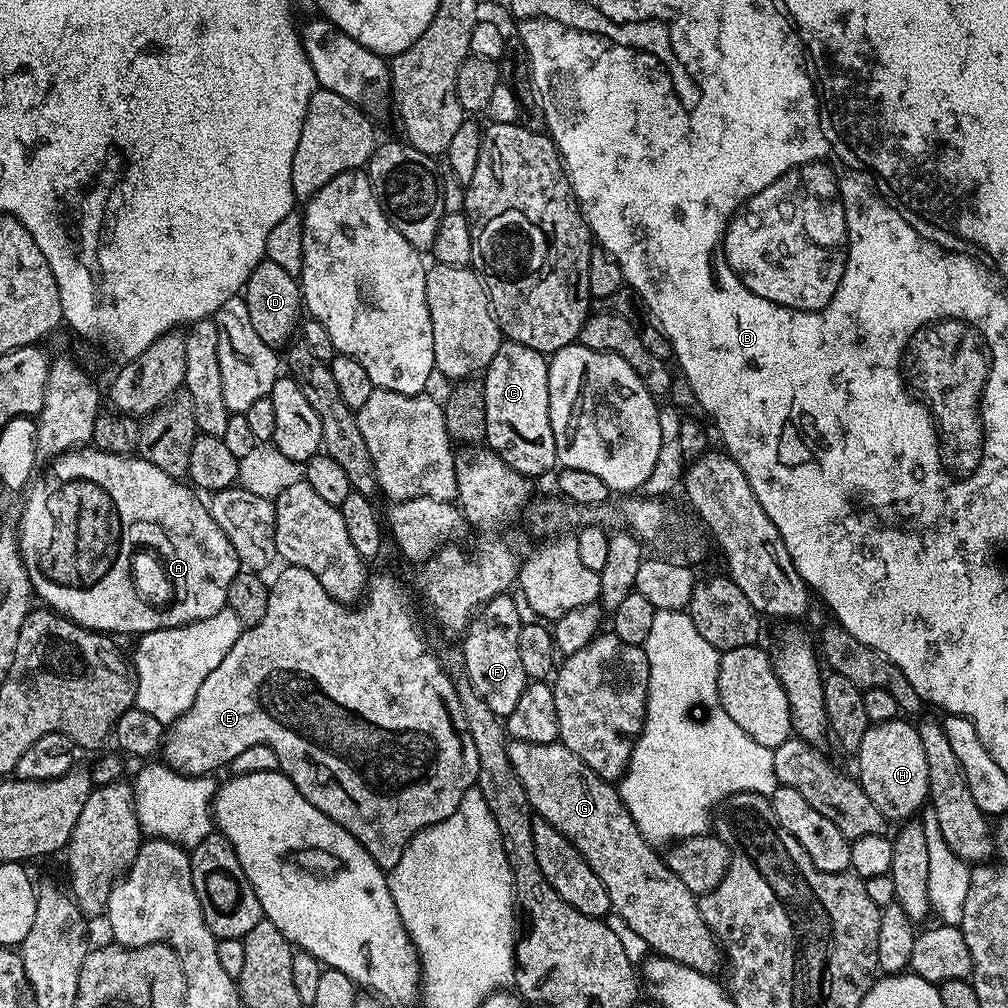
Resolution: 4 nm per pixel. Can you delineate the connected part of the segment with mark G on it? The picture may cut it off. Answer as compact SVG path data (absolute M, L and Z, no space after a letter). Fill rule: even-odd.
M509 739L508 753L526 790L526 798L533 813L550 822L550 826L561 832L576 847L578 854L586 858L590 870L594 870L602 886L606 886L606 894L612 903L611 911L617 912L624 919L623 927L638 934L653 953L682 962L699 972L715 973L716 963L720 960L721 945L702 918L697 897L672 873L661 853L659 856L652 849L655 847L645 840L638 826L630 818L619 791L609 781L594 774L594 770L583 764L565 744L535 744Z

